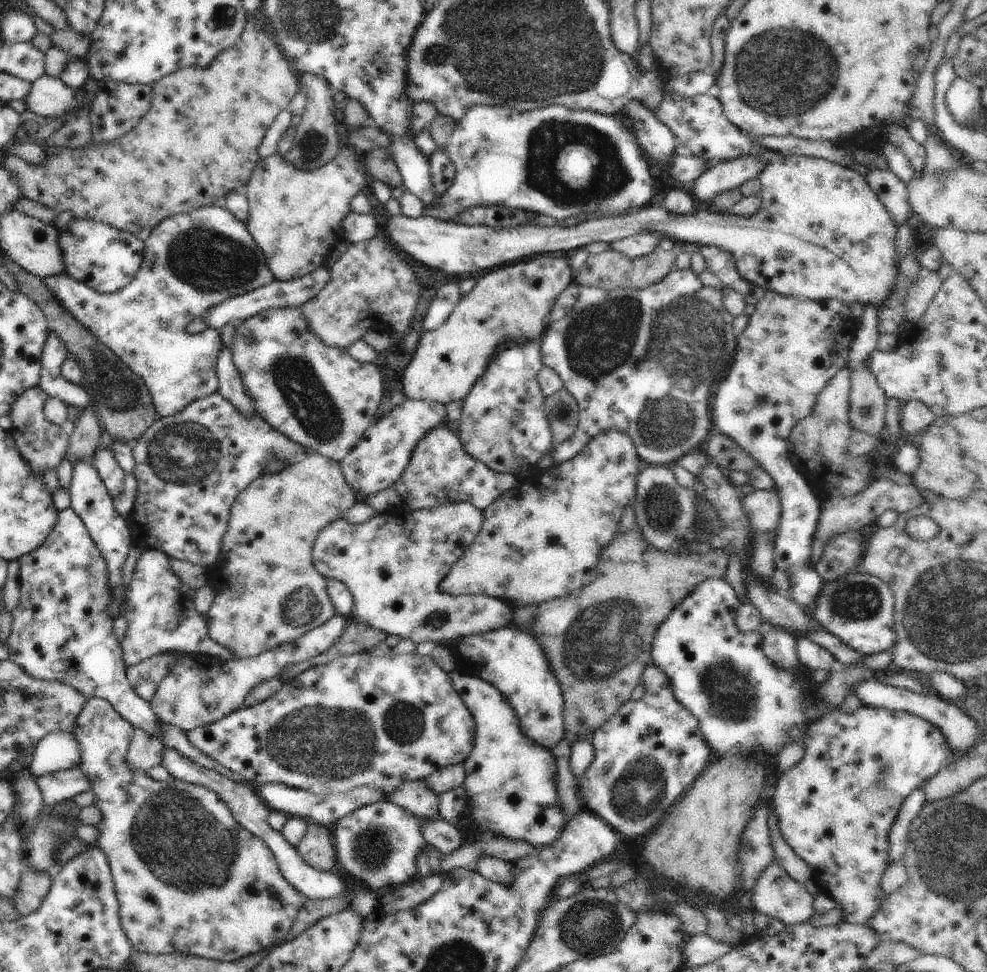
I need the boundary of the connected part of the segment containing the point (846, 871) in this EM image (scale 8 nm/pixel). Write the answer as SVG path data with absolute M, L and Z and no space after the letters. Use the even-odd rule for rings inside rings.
M862 706L852 714L842 712L838 708L827 715L823 715L821 719L814 721L807 727L802 742L804 742L806 748L805 757L796 766L786 771L786 774L783 774L778 782L775 782L774 808L779 814L779 825L782 834L792 850L811 866L813 872L816 872L816 880L826 884L824 892L830 892L830 898L835 902L835 906L842 910L841 915L844 922L866 925L866 922L880 910L881 904L887 896L885 890L881 887L883 874L889 865L889 840L887 836L903 802L906 797L910 796L911 792L922 787L924 782L932 778L940 769L956 762L958 757L953 755L953 751L948 746L946 738L943 737L942 731L931 722L909 712L871 706Z

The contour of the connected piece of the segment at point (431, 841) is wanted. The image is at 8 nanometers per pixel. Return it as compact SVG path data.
M442 818L423 822L423 835L428 847L433 847L440 855L452 854L462 845L461 831L454 822L447 822Z

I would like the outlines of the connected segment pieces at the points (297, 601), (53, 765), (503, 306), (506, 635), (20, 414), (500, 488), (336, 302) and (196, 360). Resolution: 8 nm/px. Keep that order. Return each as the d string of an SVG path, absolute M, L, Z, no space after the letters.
M308 453L302 462L293 462L277 475L262 473L254 482L251 482L246 490L243 490L234 501L230 511L230 518L227 524L227 531L223 538L222 548L218 554L217 561L212 566L210 573L210 584L217 591L215 602L209 612L204 614L207 622L209 637L218 644L225 646L233 654L234 658L247 659L258 656L263 652L286 645L292 641L298 640L309 630L324 624L334 616L334 608L326 588L326 576L321 575L313 565L311 552L323 528L332 524L342 517L358 502L357 494L353 488L346 482L344 473L338 462L331 458L319 455L318 453Z
M52 731L36 744L27 768L37 778L78 767L81 756L82 751L73 732Z
M543 255L492 269L461 297L442 326L421 333L417 350L402 374L400 389L409 399L417 401L428 400L443 405L452 400L463 401L478 379L482 378L499 347L511 342L527 343L543 336L551 324L549 318L555 300L574 280L574 274L566 259Z
M511 622L507 627L490 631L483 635L469 636L452 643L450 648L455 660L455 668L462 674L474 675L494 685L514 707L515 713L521 722L523 733L538 745L553 749L564 737L563 725L563 694L560 685L554 678L542 647L537 639L528 632L521 631Z
M39 386L29 388L11 404L9 417L12 421L10 436L14 439L18 450L30 464L33 475L42 477L48 469L55 469L62 458L67 454L69 443L69 428L46 420L43 406L48 400L46 394Z
M444 422L419 441L406 470L395 484L395 489L402 498L402 505L411 511L429 511L459 502L473 504L483 511L517 482L519 477L494 472L484 463L466 454L458 434L450 431Z
M382 233L350 245L329 270L330 282L299 308L309 329L326 346L347 349L368 330L385 335L408 332L420 298L420 286L404 254Z
M219 205L201 206L196 210L191 210L189 213L180 213L165 218L160 224L157 224L154 227L150 236L143 243L143 259L134 280L128 284L128 286L125 286L122 290L119 290L114 294L98 294L98 292L92 290L89 286L86 286L86 283L78 282L66 273L46 277L44 282L49 288L49 291L54 295L54 298L58 299L58 302L61 302L62 308L70 313L71 316L82 326L85 326L102 344L108 346L118 358L122 359L122 362L126 363L126 366L130 367L130 370L132 370L134 374L137 374L142 378L145 382L146 388L150 391L150 398L152 399L159 418L171 417L178 411L185 409L186 406L192 404L195 400L210 396L211 394L216 393L219 389L216 363L222 348L220 348L220 346L214 346L214 344L220 344L220 340L187 340L186 327L188 326L188 323L204 317L208 311L232 297L245 295L250 291L255 291L258 287L269 285L275 280L275 278L272 271L269 269L269 266L266 264L266 258L262 249L259 248L254 237L248 232L246 223L238 220L232 212L220 207Z

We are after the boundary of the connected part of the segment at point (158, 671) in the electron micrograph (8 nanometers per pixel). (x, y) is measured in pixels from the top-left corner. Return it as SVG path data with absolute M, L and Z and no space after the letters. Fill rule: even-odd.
M173 652L154 655L127 670L127 679L132 690L139 697L150 702L156 694L158 685L174 668L179 656Z

